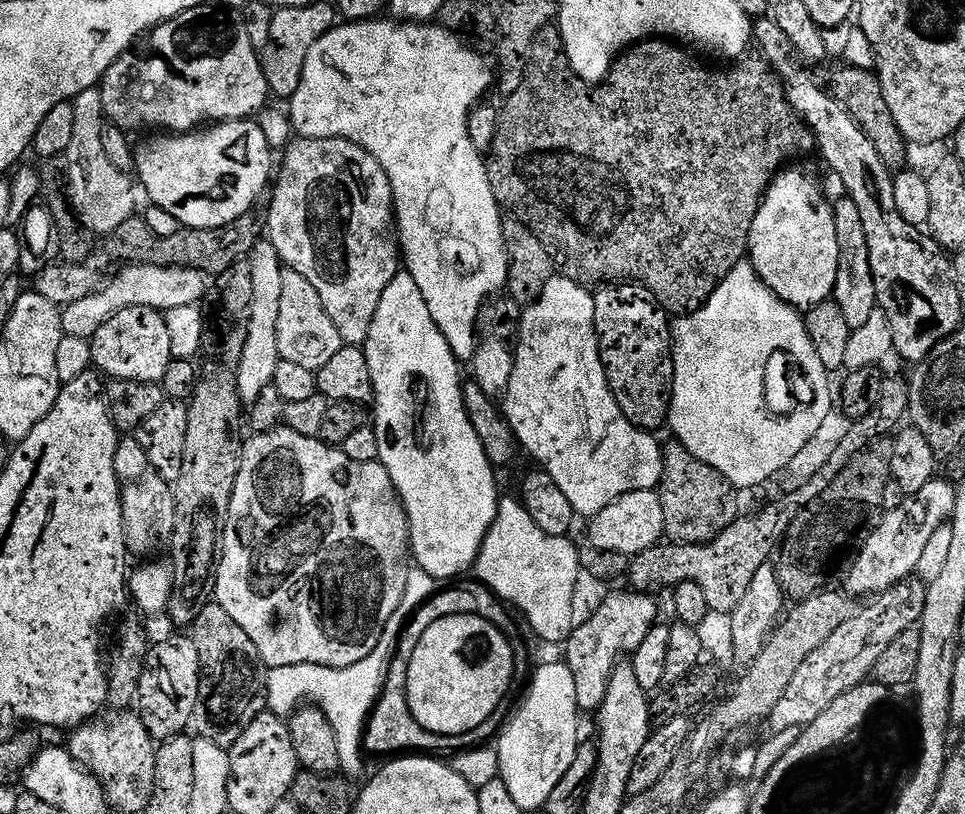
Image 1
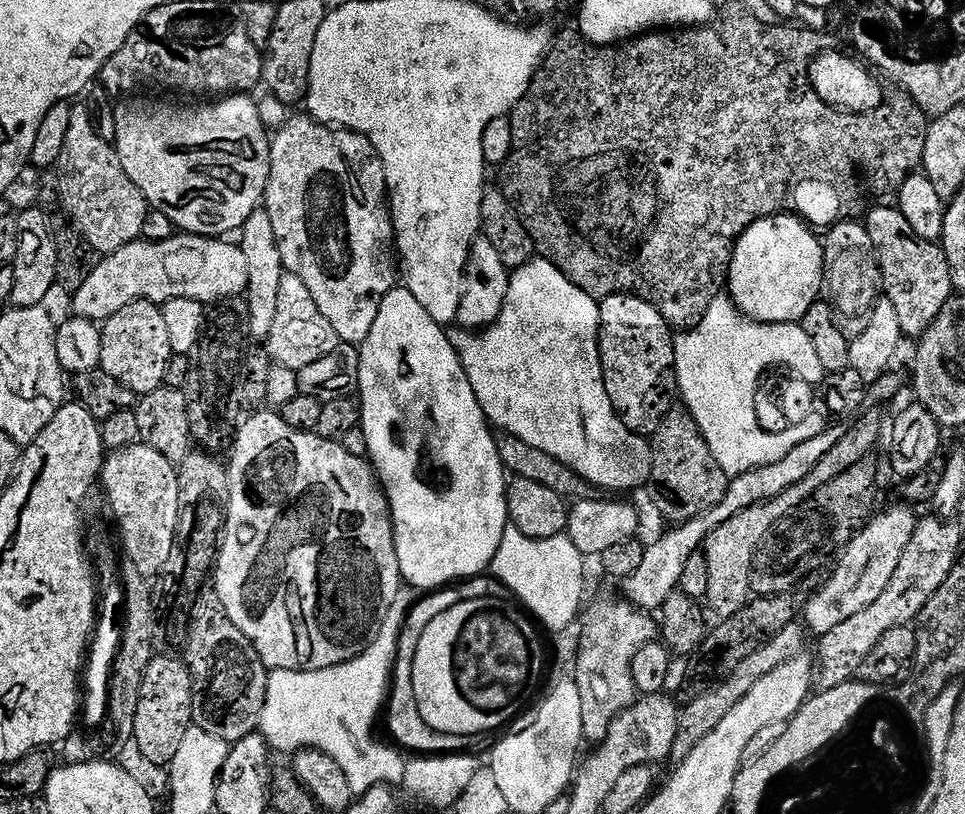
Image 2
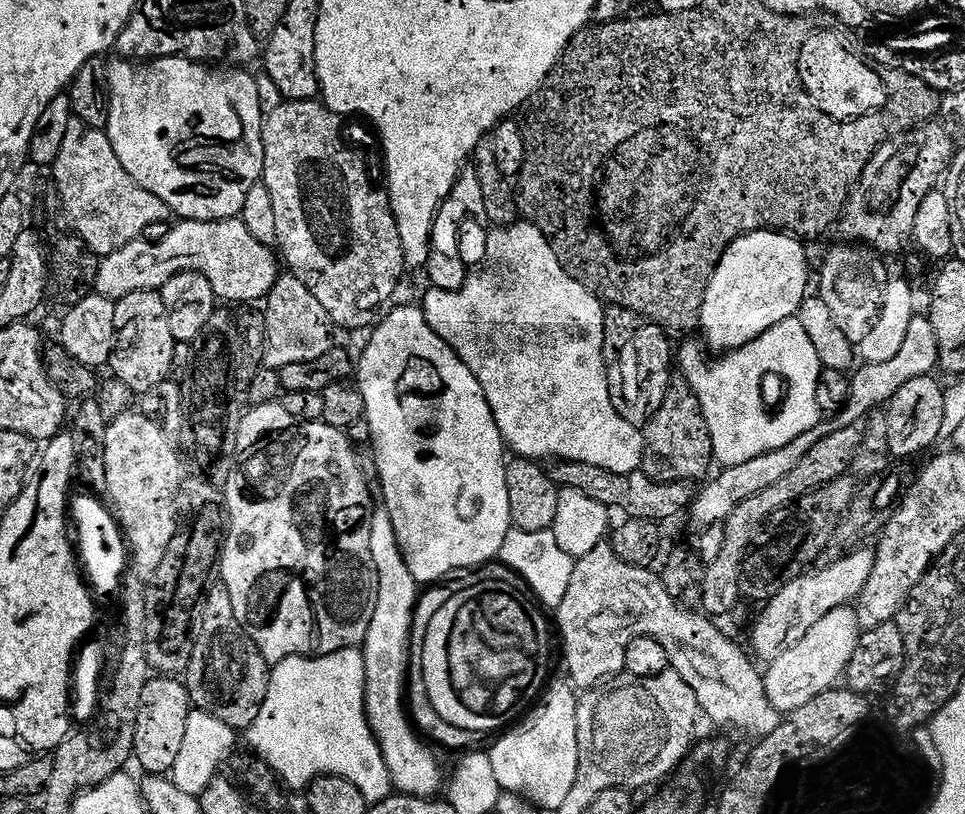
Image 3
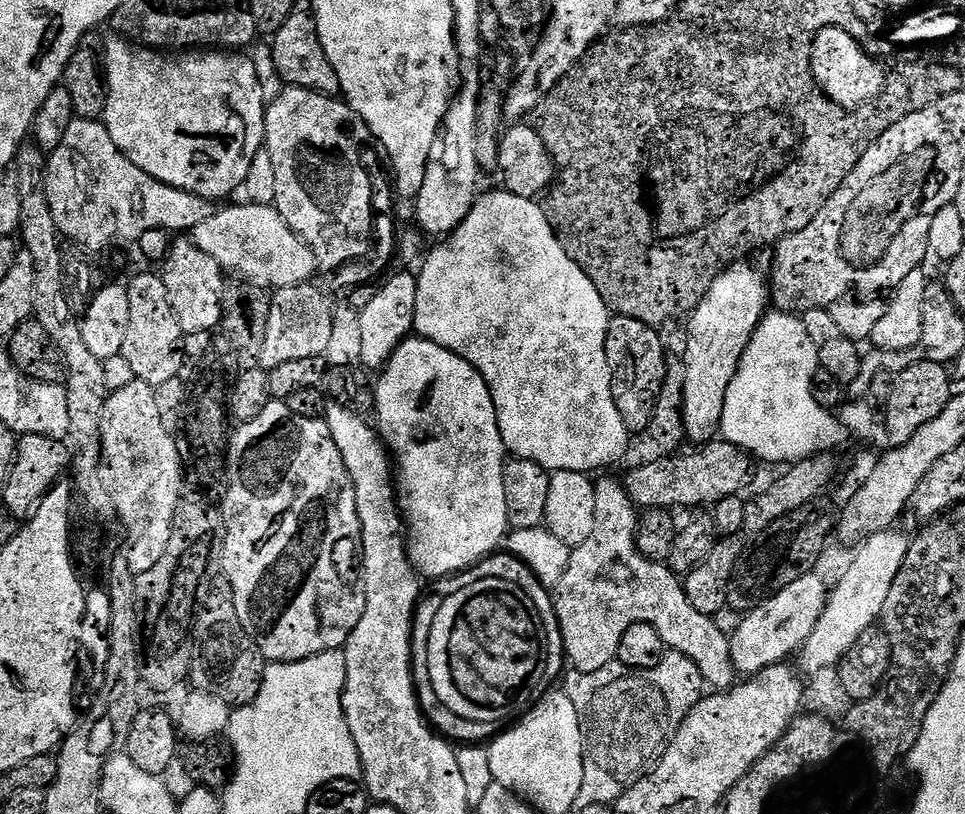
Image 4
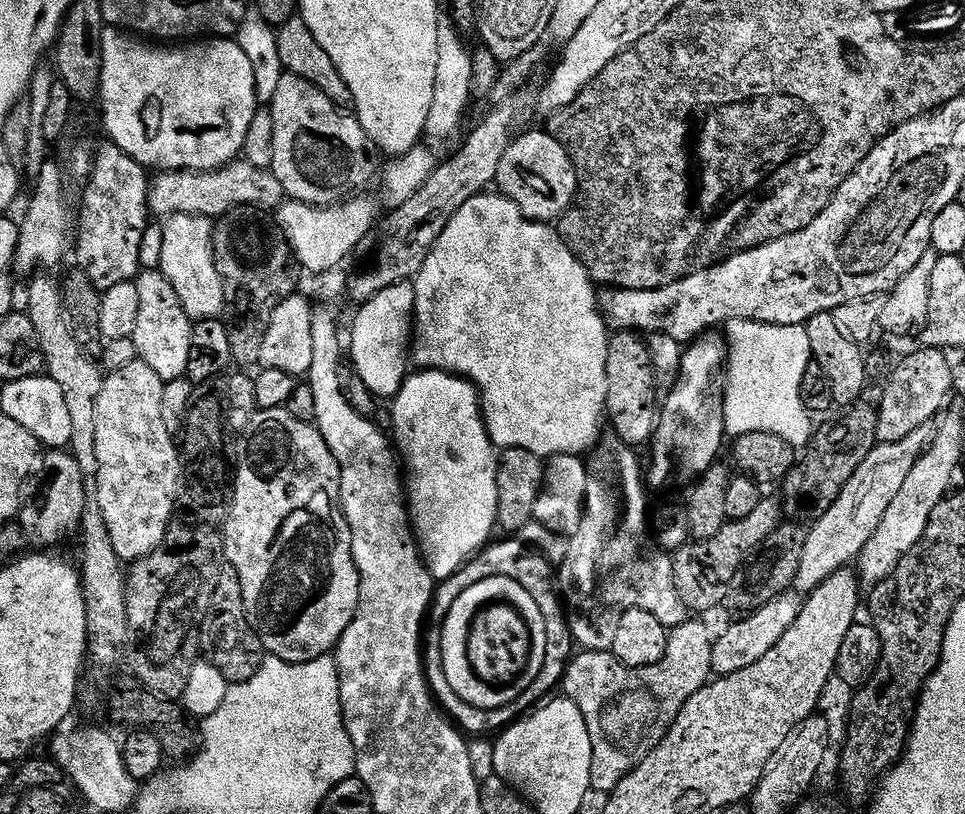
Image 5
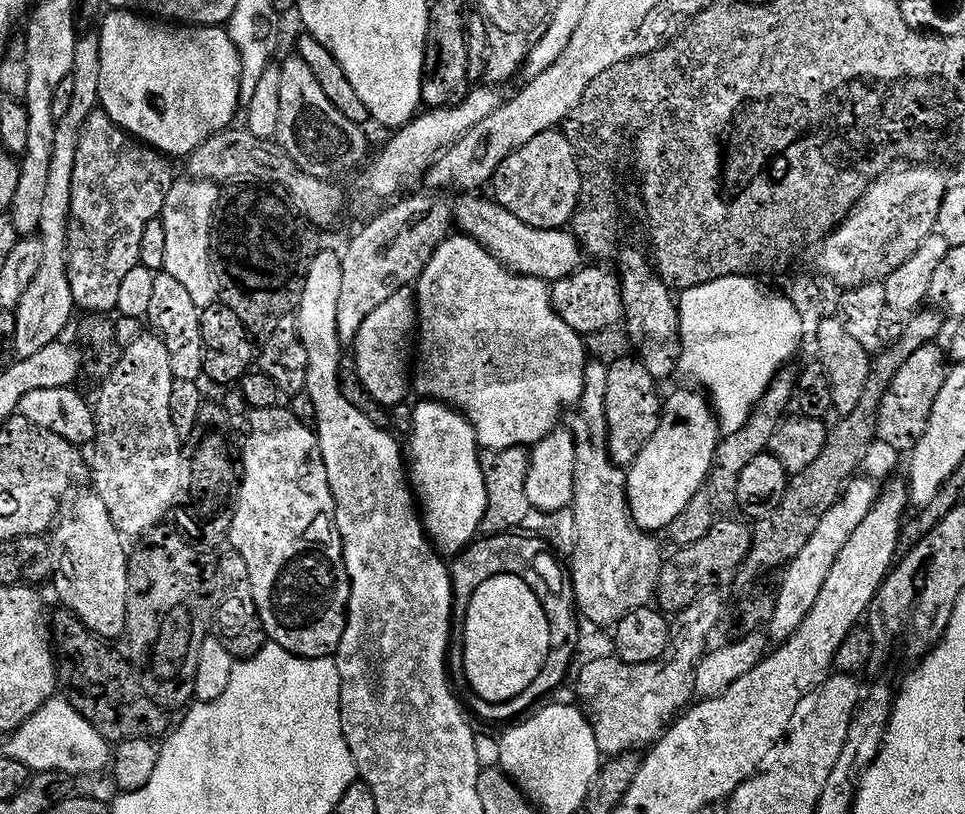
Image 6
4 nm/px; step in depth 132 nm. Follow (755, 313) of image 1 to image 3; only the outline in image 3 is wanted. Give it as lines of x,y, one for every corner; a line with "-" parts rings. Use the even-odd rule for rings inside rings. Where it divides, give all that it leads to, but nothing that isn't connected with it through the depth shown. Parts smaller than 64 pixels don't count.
799,318
778,322
778,326
768,328
766,334
754,338
754,342
717,360
720,361
704,376
704,388
696,388
706,426
710,426
712,454
717,465
742,466
742,462
750,462
758,458
758,454
773,452
786,446
786,442
794,442
798,434
806,434
806,430
820,423
822,413
816,395
822,365
818,350
814,350
814,342
810,342
-
768,368
772,368
772,372
784,372
784,376
792,380
788,404
773,420
760,412
760,396
756,392
756,388
760,388
760,376
764,376

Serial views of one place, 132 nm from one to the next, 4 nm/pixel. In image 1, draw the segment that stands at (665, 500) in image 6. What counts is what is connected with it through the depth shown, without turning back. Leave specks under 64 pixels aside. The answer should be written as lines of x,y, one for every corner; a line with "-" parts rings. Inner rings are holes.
791,168
781,171
764,195
752,223
752,232
748,235
748,256
758,278
773,295
806,314
814,306
833,299
834,282
838,278
838,234
834,226
833,205
830,200
828,204
819,182
807,176
802,169

